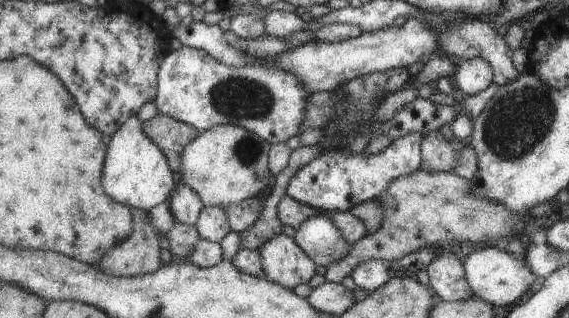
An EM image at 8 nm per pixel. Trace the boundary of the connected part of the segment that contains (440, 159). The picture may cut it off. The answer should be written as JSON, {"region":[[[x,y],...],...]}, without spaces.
{"region":[[[432,130],[424,134],[420,151],[423,151],[422,171],[450,172],[459,158],[460,147],[464,147],[454,137],[453,140],[444,138],[440,130]]]}

